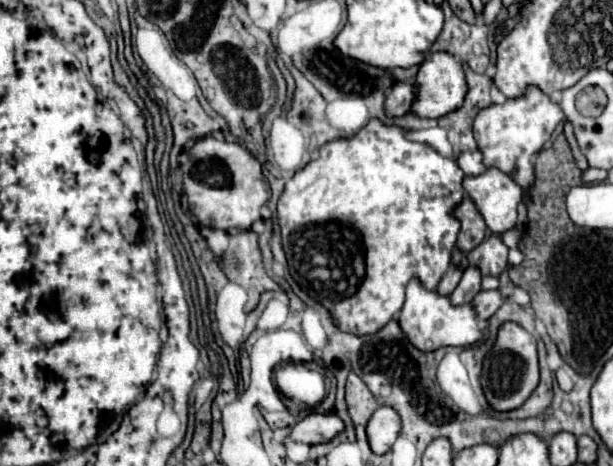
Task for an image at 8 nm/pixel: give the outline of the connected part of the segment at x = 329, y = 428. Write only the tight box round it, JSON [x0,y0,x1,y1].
[291,414,345,444]

